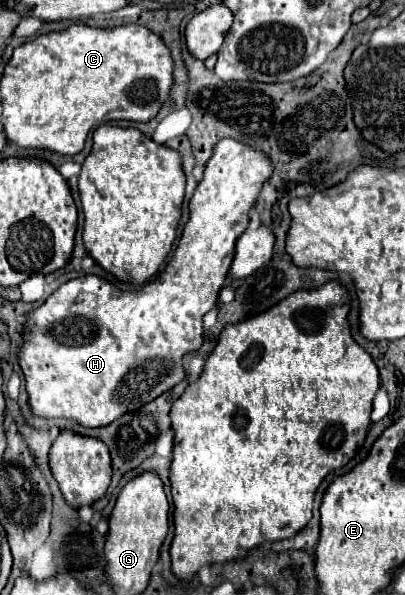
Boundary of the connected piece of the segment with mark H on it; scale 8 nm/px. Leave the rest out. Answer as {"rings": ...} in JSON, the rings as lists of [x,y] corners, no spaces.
{"rings":[[[232,137],[228,139],[222,139],[216,143],[214,147],[214,153],[210,157],[210,161],[206,163],[206,171],[204,171],[204,179],[198,183],[192,199],[190,199],[190,221],[186,223],[184,231],[182,231],[182,237],[178,241],[178,247],[172,255],[172,259],[166,263],[164,271],[158,273],[150,283],[138,287],[134,293],[126,293],[118,287],[114,287],[108,279],[100,277],[100,275],[82,275],[82,277],[76,277],[64,285],[60,285],[38,309],[30,311],[28,317],[26,317],[26,323],[24,323],[24,345],[20,349],[20,367],[24,371],[24,379],[26,379],[26,391],[30,395],[30,407],[34,411],[34,415],[38,417],[46,417],[46,419],[52,419],[52,417],[60,417],[60,419],[74,419],[78,421],[80,425],[84,427],[104,427],[108,423],[112,423],[116,417],[120,417],[122,413],[128,413],[128,411],[134,411],[150,401],[154,401],[156,397],[160,397],[162,393],[170,391],[174,385],[178,385],[182,379],[184,379],[184,367],[182,367],[182,357],[186,353],[192,353],[192,351],[198,351],[204,337],[204,327],[202,327],[202,317],[204,313],[208,313],[216,303],[218,303],[218,293],[222,289],[222,285],[226,283],[226,277],[228,277],[228,271],[230,271],[230,265],[234,261],[234,243],[238,241],[238,237],[248,229],[248,223],[250,223],[250,209],[252,205],[256,203],[260,191],[262,191],[262,185],[264,181],[268,181],[268,177],[274,173],[274,163],[270,161],[270,157],[266,157],[266,153],[262,153],[260,149],[250,149],[248,145],[242,145],[240,141],[234,141]]]}

